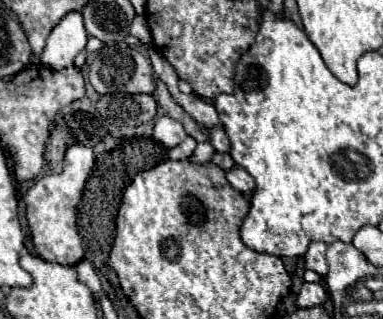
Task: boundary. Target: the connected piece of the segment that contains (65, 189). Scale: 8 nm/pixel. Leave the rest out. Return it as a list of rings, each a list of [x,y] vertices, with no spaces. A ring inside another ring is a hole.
[[[81,144],[71,146],[65,152],[65,168],[61,174],[49,174],[35,180],[25,192],[23,202],[27,208],[27,222],[37,254],[43,260],[57,262],[61,266],[75,266],[83,260],[83,242],[77,234],[77,204],[81,202],[85,182],[95,164],[93,150]]]

